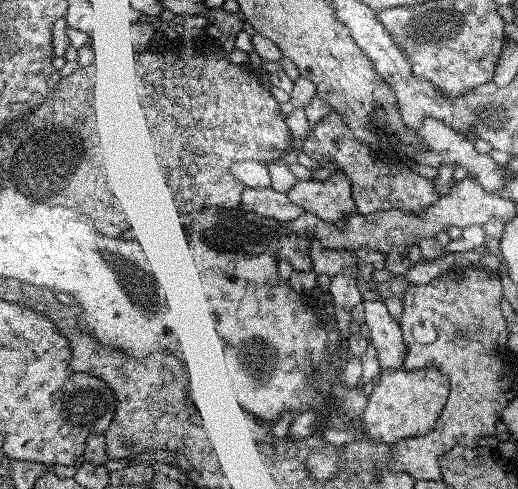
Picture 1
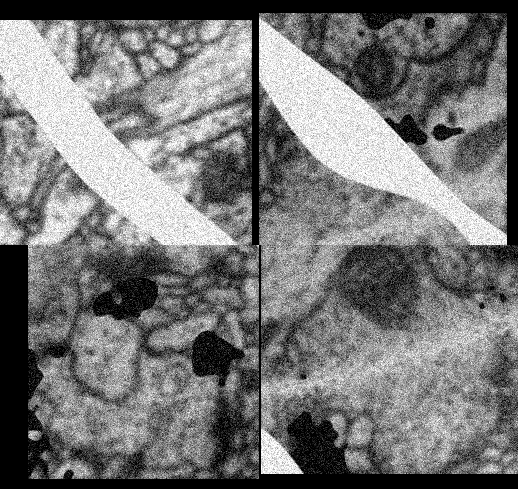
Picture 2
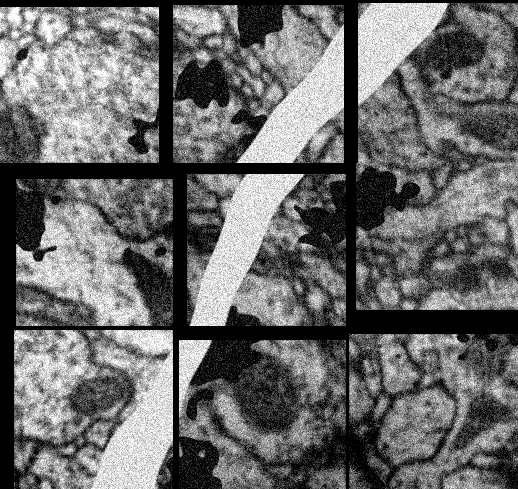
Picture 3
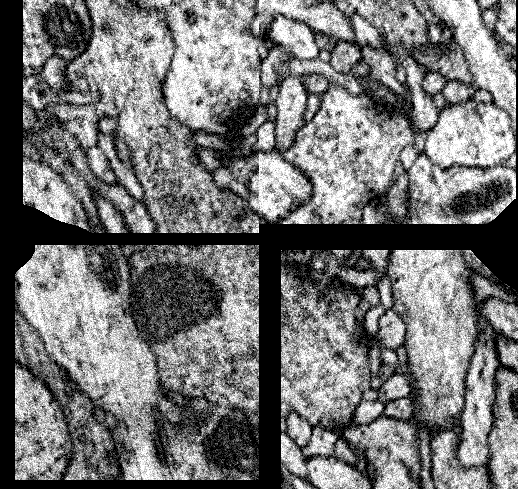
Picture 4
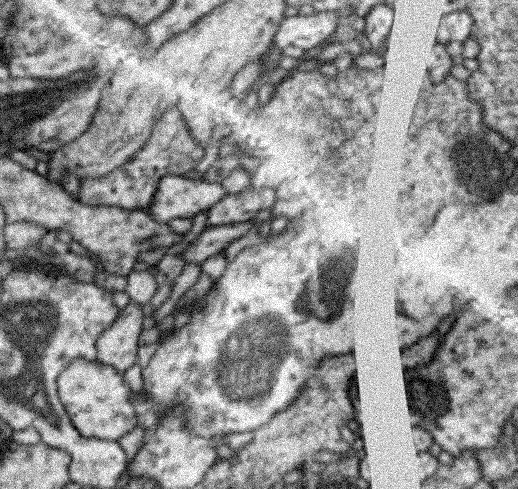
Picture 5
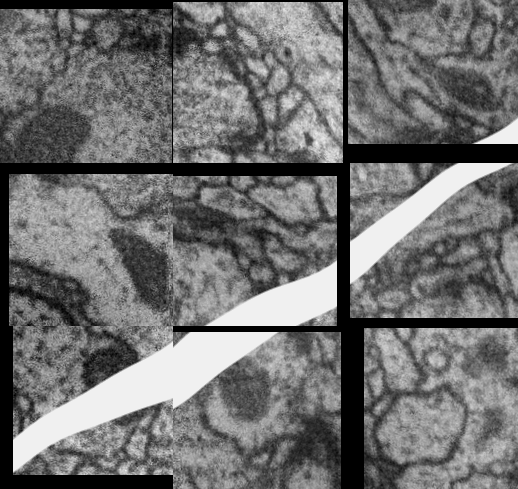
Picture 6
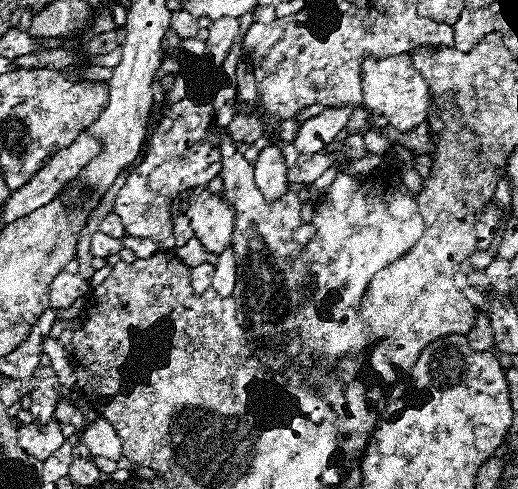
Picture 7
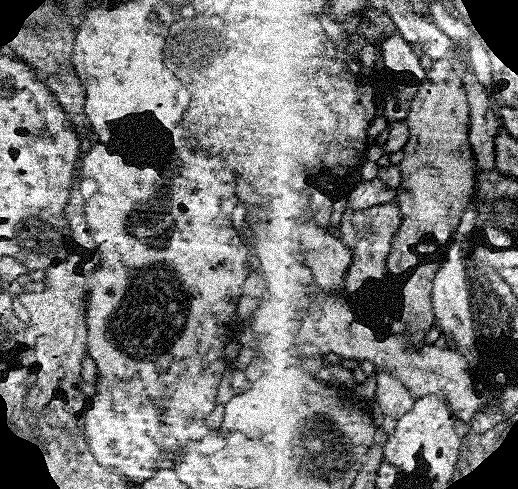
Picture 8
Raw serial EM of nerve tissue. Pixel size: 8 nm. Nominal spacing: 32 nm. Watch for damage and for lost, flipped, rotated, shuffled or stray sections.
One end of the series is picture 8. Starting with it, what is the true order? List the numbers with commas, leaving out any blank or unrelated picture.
8, 5, 3, 6, 1, 2, 4, 7

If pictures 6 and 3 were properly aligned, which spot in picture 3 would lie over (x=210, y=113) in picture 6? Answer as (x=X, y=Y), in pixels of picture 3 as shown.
(x=206, y=125)

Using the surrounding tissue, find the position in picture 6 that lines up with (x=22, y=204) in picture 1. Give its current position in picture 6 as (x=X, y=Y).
(x=38, y=185)

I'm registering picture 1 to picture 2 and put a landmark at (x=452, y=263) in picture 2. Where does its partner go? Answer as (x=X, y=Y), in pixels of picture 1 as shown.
(x=21, y=89)

